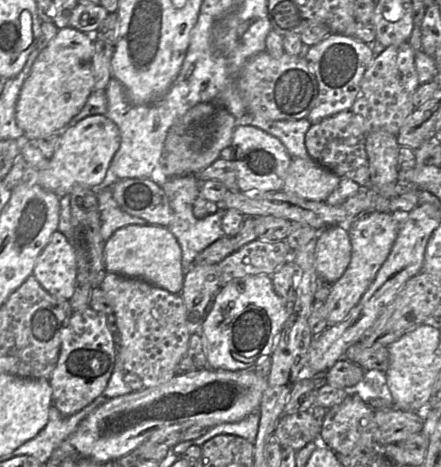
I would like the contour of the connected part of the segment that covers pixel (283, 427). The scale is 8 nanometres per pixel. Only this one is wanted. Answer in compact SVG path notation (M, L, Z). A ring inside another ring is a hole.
M310 410L292 415L283 414L274 434L282 447L291 447L299 451L308 443L318 441L322 424L323 422L318 421Z

